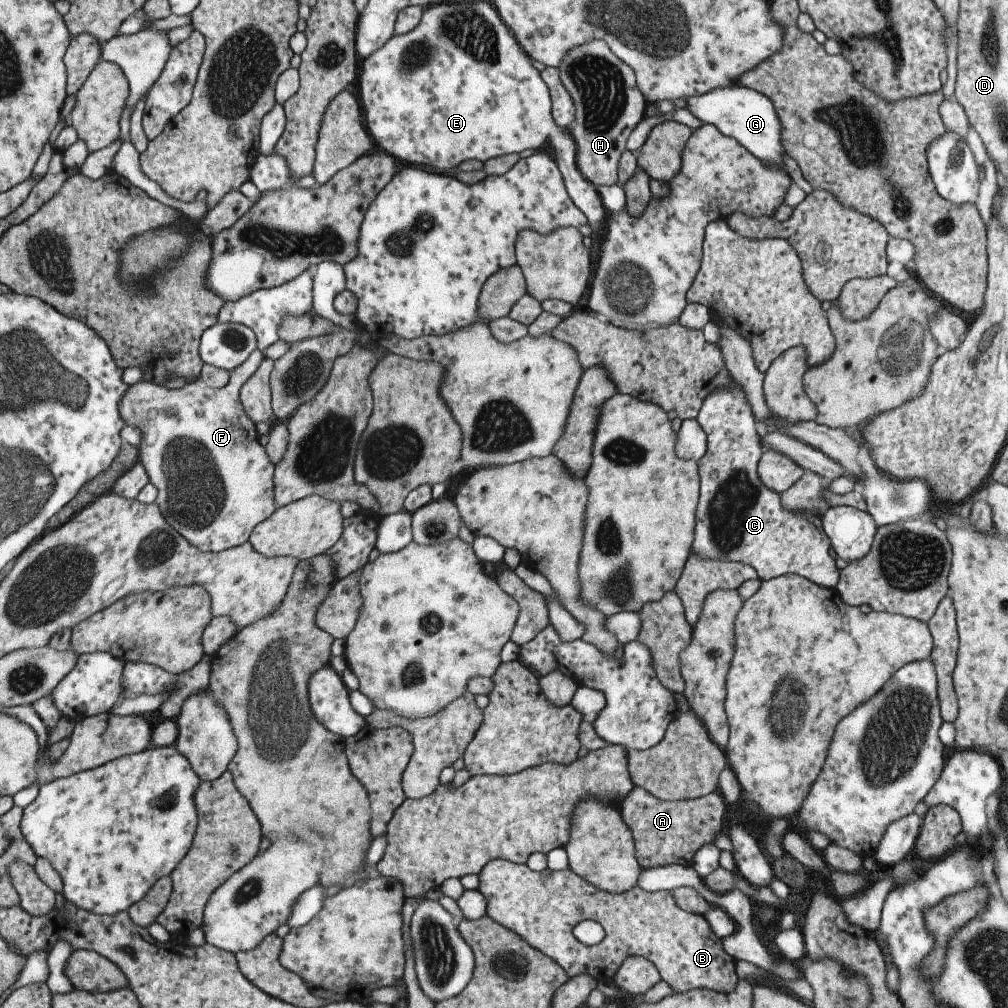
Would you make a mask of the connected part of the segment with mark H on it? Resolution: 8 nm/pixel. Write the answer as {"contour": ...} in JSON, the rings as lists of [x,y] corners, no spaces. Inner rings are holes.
{"contour":[[[590,39],[571,48],[557,68],[575,106],[574,124],[568,129],[576,145],[575,170],[596,187],[618,184],[619,158],[626,150],[630,132],[646,117],[648,106],[637,87],[635,72],[602,39]]]}

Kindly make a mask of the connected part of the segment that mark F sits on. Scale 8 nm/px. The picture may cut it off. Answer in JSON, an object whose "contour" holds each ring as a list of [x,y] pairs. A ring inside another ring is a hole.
{"contour":[[[256,348],[242,364],[239,364],[230,372],[231,377],[229,378],[228,384],[219,389],[209,387],[204,384],[200,378],[191,383],[186,383],[177,389],[163,387],[153,382],[139,381],[130,385],[129,389],[126,389],[125,395],[122,396],[119,404],[119,413],[125,424],[134,426],[134,428],[138,428],[138,430],[142,432],[142,439],[137,447],[139,452],[138,462],[146,469],[150,482],[154,484],[158,490],[154,503],[158,505],[166,522],[168,522],[176,532],[179,532],[192,546],[199,548],[202,552],[217,553],[244,544],[252,534],[253,528],[262,521],[265,521],[277,508],[273,487],[273,476],[275,473],[274,463],[269,459],[265,447],[260,445],[257,440],[260,435],[260,427],[256,425],[253,420],[249,419],[239,397],[242,385],[256,372],[256,369],[260,366],[264,358],[263,352]]]}

